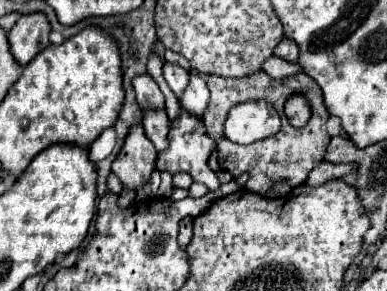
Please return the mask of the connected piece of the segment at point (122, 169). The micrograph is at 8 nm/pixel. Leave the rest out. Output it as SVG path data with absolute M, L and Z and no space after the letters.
M134 126L124 140L124 146L116 160L112 162L112 172L122 180L126 188L138 190L142 184L150 180L150 174L156 168L154 144L146 138L142 126Z

